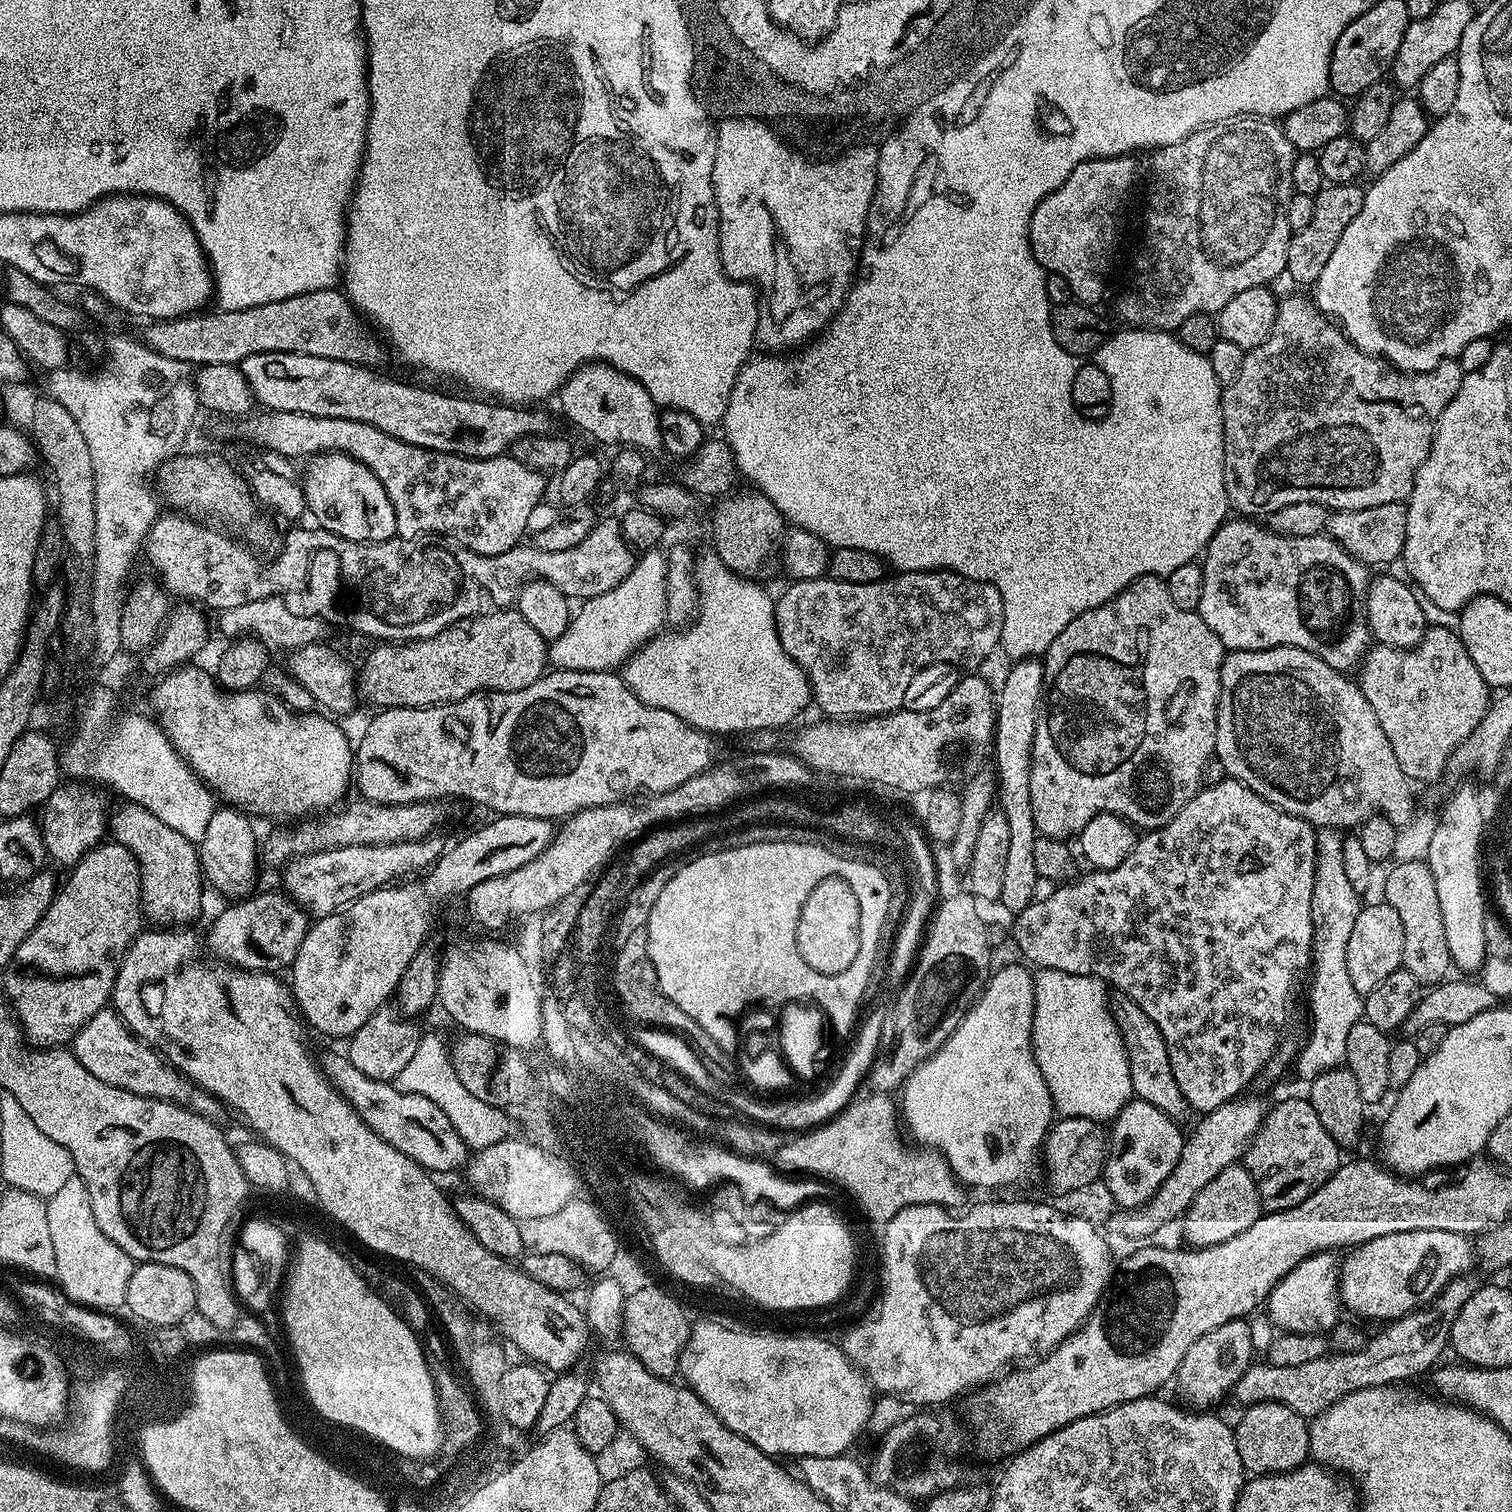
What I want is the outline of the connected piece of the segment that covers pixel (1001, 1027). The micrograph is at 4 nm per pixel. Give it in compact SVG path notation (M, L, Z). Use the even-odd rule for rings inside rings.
M1023 963L1008 964L1005 968L997 967L989 975L981 993L976 997L971 1008L962 1018L960 1025L950 1034L950 1038L935 1052L929 1060L923 1060L919 1066L908 1076L902 1091L898 1096L898 1112L902 1117L903 1127L917 1140L917 1145L928 1150L935 1150L944 1157L953 1176L961 1185L972 1188L1004 1188L1007 1184L1020 1184L1032 1171L1037 1171L1038 1161L1042 1156L1044 1140L1048 1136L1048 1129L1054 1123L1054 1109L1052 1095L1046 1086L1046 1080L1042 1078L1042 1072L1038 1070L1038 1064L1032 1053L1032 1022L1034 1020L1034 990L1036 982L1033 973Z

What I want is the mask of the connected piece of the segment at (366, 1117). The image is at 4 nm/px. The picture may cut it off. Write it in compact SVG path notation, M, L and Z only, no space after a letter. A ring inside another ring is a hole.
M336 1052L326 1053L324 1060L322 1056L322 1067L328 1081L339 1090L342 1098L346 1098L346 1102L350 1102L350 1106L354 1106L362 1122L366 1122L366 1126L374 1130L378 1138L390 1142L394 1150L402 1150L402 1154L406 1154L421 1168L437 1174L456 1169L459 1171L467 1163L470 1156L467 1144L462 1142L461 1136L450 1124L450 1118L446 1118L446 1114L442 1114L442 1110L438 1110L430 1098L404 1092L395 1083L375 1080L362 1074L362 1070L358 1070L358 1066L354 1066L354 1062L341 1053L340 1056Z

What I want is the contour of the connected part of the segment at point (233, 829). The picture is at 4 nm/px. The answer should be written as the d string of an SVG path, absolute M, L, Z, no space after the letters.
M231 806L217 807L206 822L206 834L198 842L200 871L203 879L220 892L232 896L228 898L247 898L253 895L256 884L256 860L258 864L258 836L252 824L241 809Z

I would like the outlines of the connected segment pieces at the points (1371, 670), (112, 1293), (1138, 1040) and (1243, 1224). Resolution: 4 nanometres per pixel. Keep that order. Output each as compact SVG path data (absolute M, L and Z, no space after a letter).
M1429 627L1422 642L1413 648L1391 648L1377 643L1369 647L1359 672L1358 683L1362 694L1378 717L1378 726L1382 726L1386 733L1390 750L1394 750L1394 758L1398 758L1398 766L1402 766L1402 774L1406 774L1412 782L1421 780L1428 784L1445 775L1452 752L1482 721L1490 703L1488 683L1482 674L1478 674L1478 666L1470 662L1470 654L1466 654L1459 631L1453 629L1451 632L1448 628Z
M72 1175L58 1194L47 1197L46 1222L50 1229L50 1243L54 1246L56 1263L55 1283L60 1291L76 1304L111 1313L124 1308L126 1286L130 1286L130 1274L134 1267L131 1256L126 1254L94 1222L94 1210L90 1210L90 1194L83 1180Z
M1109 991L1108 1009L1118 1026L1126 1050L1133 1097L1150 1102L1150 1106L1158 1106L1162 1114L1177 1122L1183 1121L1183 1116L1189 1115L1190 1109L1186 1098L1182 1098L1182 1092L1178 1090L1178 1082L1174 1082L1174 1070L1170 1070L1170 1054L1166 1054L1166 1042L1162 1042L1158 1026L1154 1026L1154 1022L1150 1022L1150 1018L1146 1018L1142 1009L1124 992Z
M1237 1162L1226 1166L1226 1170L1218 1174L1218 1178L1202 1186L1202 1190L1182 1217L1184 1236L1189 1240L1189 1245L1209 1248L1234 1238L1234 1234L1242 1234L1242 1230L1254 1226L1254 1222L1261 1215L1262 1205L1256 1183L1245 1170L1243 1163Z

